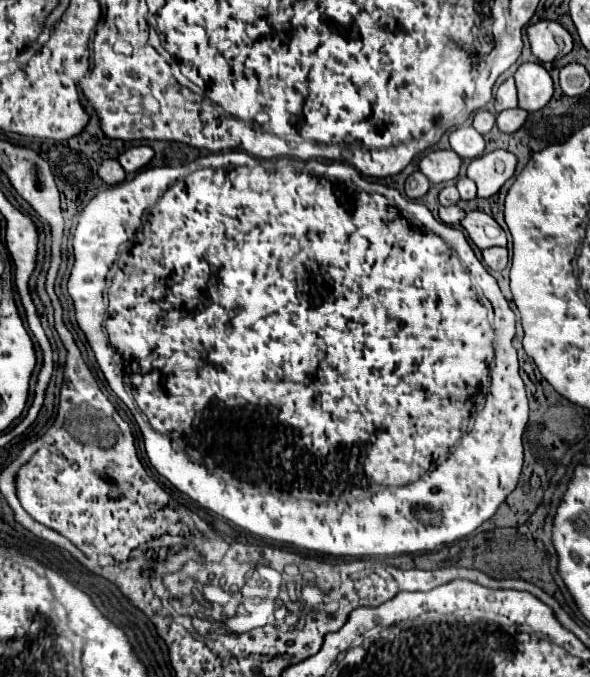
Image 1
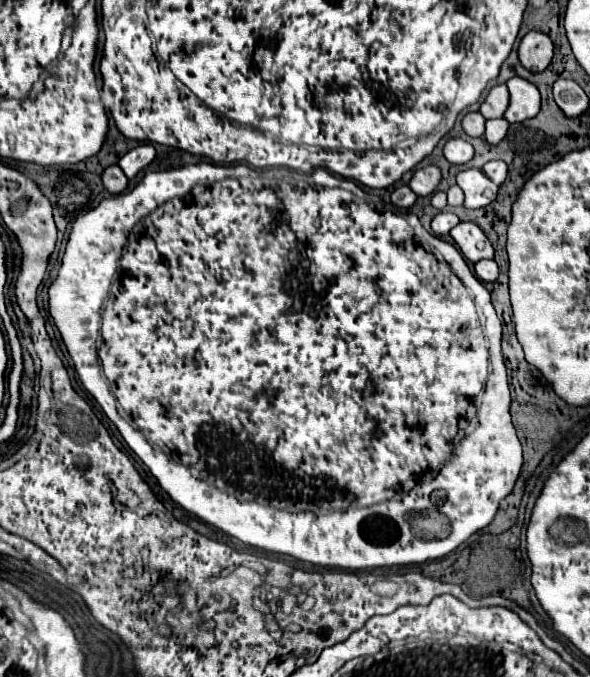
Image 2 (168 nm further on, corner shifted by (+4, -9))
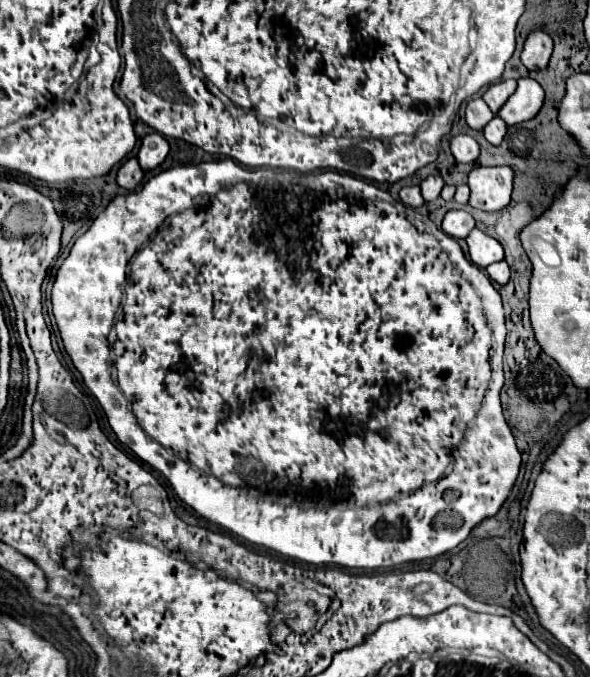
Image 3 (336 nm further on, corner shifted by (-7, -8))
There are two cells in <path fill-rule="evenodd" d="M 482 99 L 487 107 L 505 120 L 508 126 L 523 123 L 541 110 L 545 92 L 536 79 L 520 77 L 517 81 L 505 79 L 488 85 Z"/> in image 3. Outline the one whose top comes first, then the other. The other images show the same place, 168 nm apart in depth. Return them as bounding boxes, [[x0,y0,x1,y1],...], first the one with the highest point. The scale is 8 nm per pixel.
[[498,77,545,126],[482,80,517,115]]

